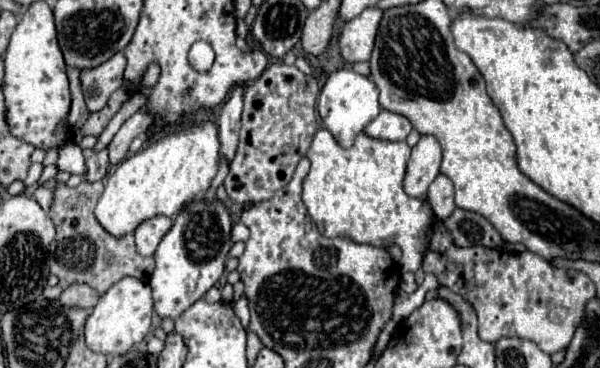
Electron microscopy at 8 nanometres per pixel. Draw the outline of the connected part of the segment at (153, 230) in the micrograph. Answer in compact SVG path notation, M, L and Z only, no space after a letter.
M154 216L146 222L142 222L134 232L138 254L152 256L160 244L160 240L170 230L170 226L172 226L172 220L168 216Z

